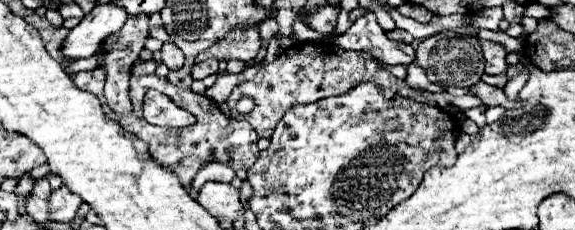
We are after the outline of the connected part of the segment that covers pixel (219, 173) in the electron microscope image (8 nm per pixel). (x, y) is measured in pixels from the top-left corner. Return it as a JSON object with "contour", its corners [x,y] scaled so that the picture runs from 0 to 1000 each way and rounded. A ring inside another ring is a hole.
{"contour":[[[367,704],[367,713],[357,713],[343,765],[336,774],[332,791],[332,817],[336,826],[350,826],[350,809],[357,791],[402,791],[409,774],[409,748],[402,730],[395,730],[391,713],[381,713],[381,704]]]}

